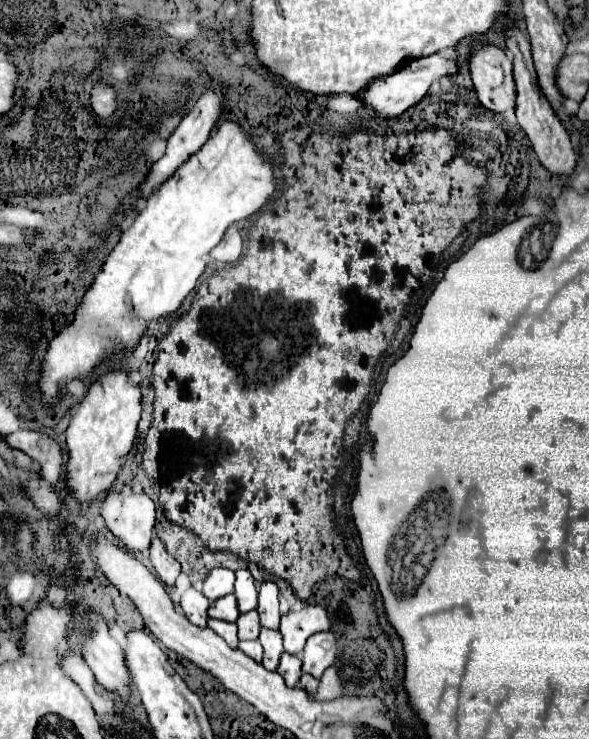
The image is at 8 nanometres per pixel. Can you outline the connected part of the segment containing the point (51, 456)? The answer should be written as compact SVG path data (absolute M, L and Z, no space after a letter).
M17 431L11 433L7 437L3 437L3 441L17 451L27 453L33 461L39 463L41 467L41 477L49 483L57 483L61 479L61 449L59 445L47 437L45 433L39 431Z

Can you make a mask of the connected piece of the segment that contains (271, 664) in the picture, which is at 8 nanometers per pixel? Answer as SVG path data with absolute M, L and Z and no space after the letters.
M261 629L261 635L259 635L259 641L265 649L265 655L263 655L263 667L267 671L275 671L277 665L279 665L279 657L283 653L283 637L279 631L271 631L271 629Z

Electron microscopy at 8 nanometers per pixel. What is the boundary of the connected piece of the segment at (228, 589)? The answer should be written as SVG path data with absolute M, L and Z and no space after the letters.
M217 567L203 581L203 595L209 601L217 601L219 597L233 593L233 581L235 581L235 573L231 569Z

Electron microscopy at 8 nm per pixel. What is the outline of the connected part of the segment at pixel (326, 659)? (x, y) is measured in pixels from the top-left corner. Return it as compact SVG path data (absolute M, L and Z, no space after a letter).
M331 631L315 633L311 639L307 639L307 645L303 649L303 673L309 673L313 677L321 677L323 671L333 665L335 661L335 637Z

